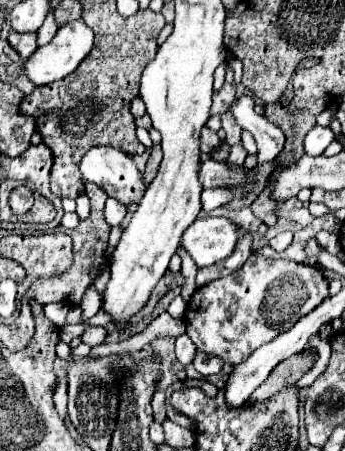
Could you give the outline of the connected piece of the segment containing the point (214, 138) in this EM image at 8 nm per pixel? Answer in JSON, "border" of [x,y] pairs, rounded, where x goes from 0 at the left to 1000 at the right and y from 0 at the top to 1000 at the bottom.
{"border":[[[594,282],[594,290],[583,290],[583,335],[588,335],[594,344],[617,339],[641,317],[646,317],[646,313],[635,308],[635,299],[629,299],[623,290],[612,290],[606,282]]]}

